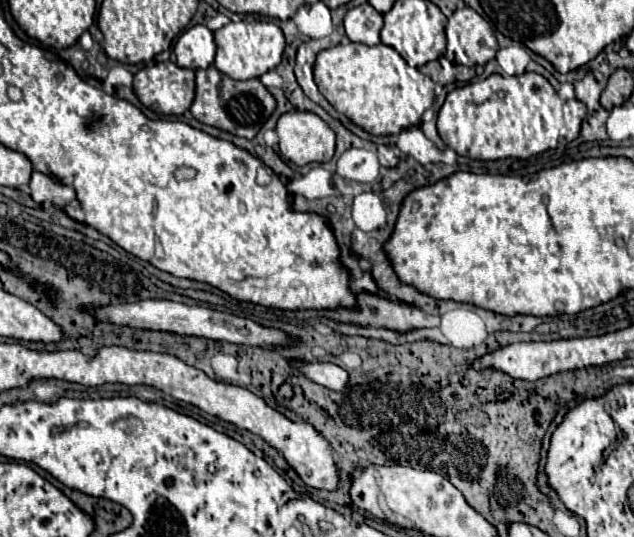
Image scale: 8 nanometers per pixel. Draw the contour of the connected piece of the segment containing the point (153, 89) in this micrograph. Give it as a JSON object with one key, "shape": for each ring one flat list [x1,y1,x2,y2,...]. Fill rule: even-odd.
{"shape":[[172,61,156,62,145,66,134,75,134,93,142,105,162,115,182,115,194,101,194,71,182,69]]}

